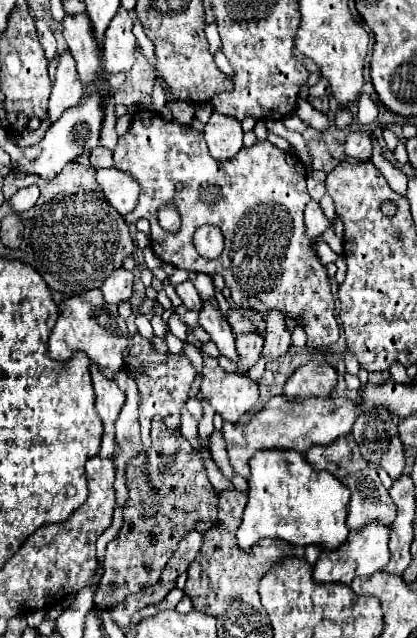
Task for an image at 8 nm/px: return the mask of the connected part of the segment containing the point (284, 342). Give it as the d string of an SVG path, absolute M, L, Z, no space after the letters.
M270 309L268 313L264 313L264 321L266 321L264 357L276 359L280 355L286 355L292 339L290 339L290 333L286 329L284 313L280 313L280 309Z

